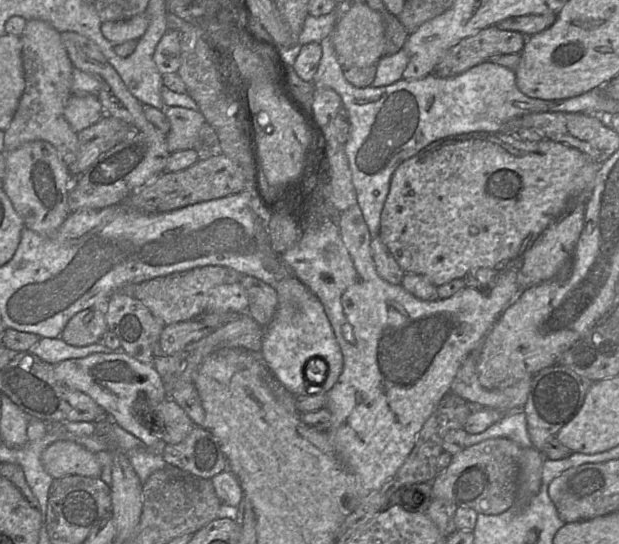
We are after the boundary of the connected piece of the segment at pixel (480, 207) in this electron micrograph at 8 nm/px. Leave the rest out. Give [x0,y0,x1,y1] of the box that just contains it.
[379,133,601,287]

